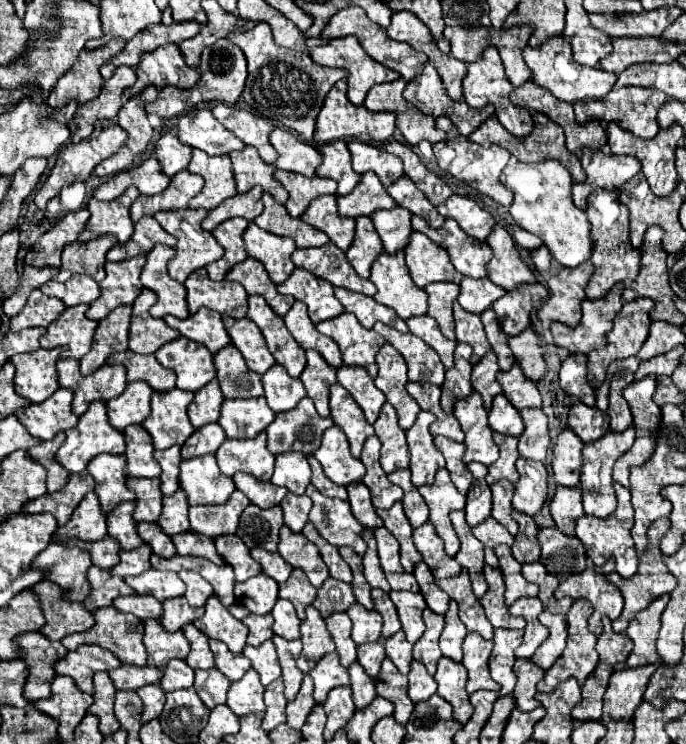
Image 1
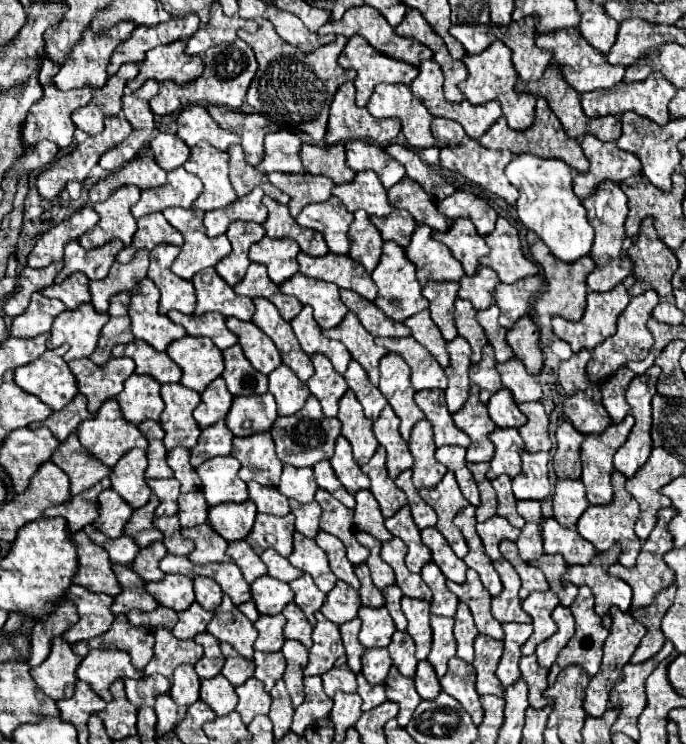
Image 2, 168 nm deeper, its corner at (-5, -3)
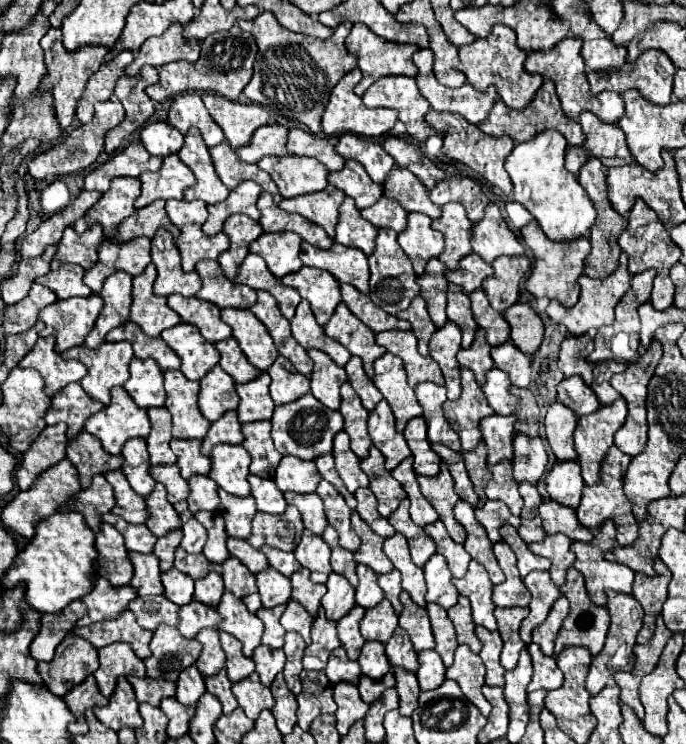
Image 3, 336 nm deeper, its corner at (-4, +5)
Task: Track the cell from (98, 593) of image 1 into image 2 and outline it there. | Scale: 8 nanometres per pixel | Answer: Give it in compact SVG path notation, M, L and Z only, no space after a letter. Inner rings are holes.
M116 564L114 572L116 572L120 584L124 586L124 592L114 598L114 604L112 604L114 614L126 614L134 608L142 610L142 612L158 608L158 602L152 598L152 594L144 590L146 582L130 566Z

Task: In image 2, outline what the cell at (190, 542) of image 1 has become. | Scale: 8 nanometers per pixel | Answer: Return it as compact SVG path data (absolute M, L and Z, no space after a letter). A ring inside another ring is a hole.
M204 522L200 526L184 528L182 534L188 536L188 538L192 538L194 544L196 544L194 552L188 556L192 562L196 562L196 564L230 562L230 556L226 554L228 542L218 532L214 532L208 522Z

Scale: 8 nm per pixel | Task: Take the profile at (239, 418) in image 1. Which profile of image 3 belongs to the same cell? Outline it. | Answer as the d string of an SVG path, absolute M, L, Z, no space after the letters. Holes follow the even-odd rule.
M265 372L253 382L239 384L237 394L239 394L237 416L241 424L257 422L257 420L271 420L275 404L269 396L269 376Z

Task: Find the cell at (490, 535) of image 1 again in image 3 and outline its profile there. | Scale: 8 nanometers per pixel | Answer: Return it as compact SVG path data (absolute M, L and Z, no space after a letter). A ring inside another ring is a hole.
M487 500L487 502L483 504L483 508L477 508L477 510L475 510L475 516L477 516L477 520L483 524L483 528L487 530L487 536L489 536L489 540L491 540L493 544L501 542L499 528L501 528L503 524L511 524L511 526L515 526L515 528L519 528L521 524L521 518L513 516L513 514L509 512L509 508L507 508L503 502L499 502L499 500Z

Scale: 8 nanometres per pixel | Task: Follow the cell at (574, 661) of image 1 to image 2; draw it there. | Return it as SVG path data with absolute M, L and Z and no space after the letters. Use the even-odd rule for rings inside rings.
M586 586L580 588L576 600L570 606L570 612L576 620L576 632L570 642L560 650L556 662L550 668L550 686L556 680L558 672L570 664L582 666L590 676L600 670L602 646L608 636L608 630L602 626L602 618L594 612L594 598Z

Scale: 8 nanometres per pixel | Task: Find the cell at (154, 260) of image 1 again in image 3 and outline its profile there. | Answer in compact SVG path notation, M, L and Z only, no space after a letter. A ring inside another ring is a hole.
M159 230L151 242L151 260L157 266L157 280L153 292L157 296L195 296L201 288L201 280L197 274L185 274L181 270L181 258L173 236L167 230Z

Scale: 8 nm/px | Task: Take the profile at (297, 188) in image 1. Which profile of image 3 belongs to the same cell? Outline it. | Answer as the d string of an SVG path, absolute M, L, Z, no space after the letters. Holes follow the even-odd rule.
M289 154L283 158L261 158L257 164L261 166L261 170L273 176L283 198L295 198L327 188L329 170L315 158L301 158Z

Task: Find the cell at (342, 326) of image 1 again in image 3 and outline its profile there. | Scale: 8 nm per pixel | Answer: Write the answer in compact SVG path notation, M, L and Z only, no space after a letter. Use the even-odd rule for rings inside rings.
M341 302L331 316L331 320L325 326L325 332L333 338L339 340L353 356L359 356L363 360L365 372L369 378L373 378L373 362L383 356L387 350L375 342L375 334L361 322L357 320L351 310L347 308L345 302Z

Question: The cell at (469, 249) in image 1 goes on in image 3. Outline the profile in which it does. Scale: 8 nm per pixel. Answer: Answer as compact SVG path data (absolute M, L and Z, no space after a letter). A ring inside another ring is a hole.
M459 204L443 206L443 216L433 222L433 228L445 236L445 250L439 260L455 270L467 254L471 254L471 238L473 238L473 222L467 218L467 212Z

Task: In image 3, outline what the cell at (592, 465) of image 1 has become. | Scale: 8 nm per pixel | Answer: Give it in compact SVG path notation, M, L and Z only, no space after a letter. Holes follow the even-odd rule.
M623 398L579 418L575 428L575 450L579 454L579 466L587 486L599 484L601 464L607 456L607 450L613 446L613 434L623 426L625 418L627 402Z

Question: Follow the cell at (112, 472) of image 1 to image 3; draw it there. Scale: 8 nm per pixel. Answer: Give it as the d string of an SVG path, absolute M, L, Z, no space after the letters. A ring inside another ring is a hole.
M131 438L125 446L123 446L123 466L121 472L125 474L129 486L139 494L139 496L147 496L153 486L155 480L149 474L149 454L147 454L147 444L143 438Z

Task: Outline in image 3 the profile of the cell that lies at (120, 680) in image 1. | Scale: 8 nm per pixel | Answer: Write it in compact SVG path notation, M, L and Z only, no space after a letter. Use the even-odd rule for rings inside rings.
M127 676L127 680L131 682L131 686L135 690L137 702L147 702L151 706L159 706L161 698L175 694L175 682L169 682L169 680L163 680L163 678Z

